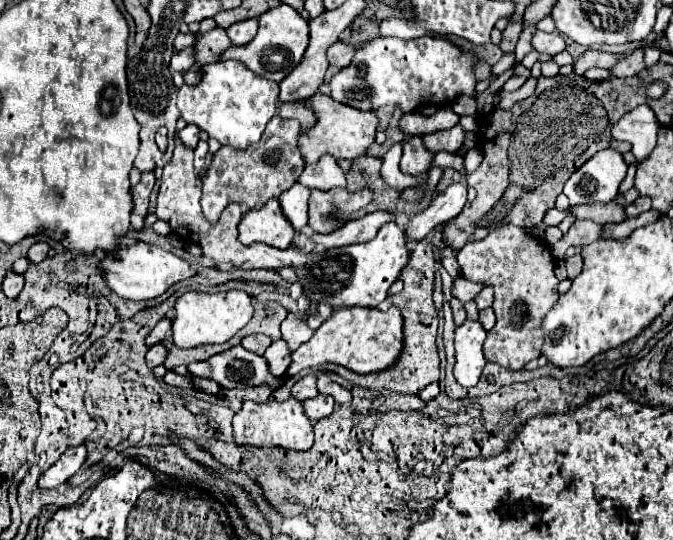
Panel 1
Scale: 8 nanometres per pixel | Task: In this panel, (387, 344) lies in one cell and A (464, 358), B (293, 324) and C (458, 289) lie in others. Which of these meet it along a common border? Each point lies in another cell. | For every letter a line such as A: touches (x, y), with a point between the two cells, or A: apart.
A: apart
B: touches (304, 342)
C: apart

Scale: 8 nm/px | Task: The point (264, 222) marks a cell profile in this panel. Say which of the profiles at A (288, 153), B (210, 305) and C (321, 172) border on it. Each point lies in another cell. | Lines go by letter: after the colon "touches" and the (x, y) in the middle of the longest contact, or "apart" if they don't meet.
A: touches (261, 206)
B: apart
C: apart

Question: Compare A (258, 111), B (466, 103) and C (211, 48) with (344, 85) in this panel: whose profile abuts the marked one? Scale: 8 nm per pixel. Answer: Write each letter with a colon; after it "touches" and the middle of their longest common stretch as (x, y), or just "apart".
A: apart
B: touches (460, 95)
C: apart

